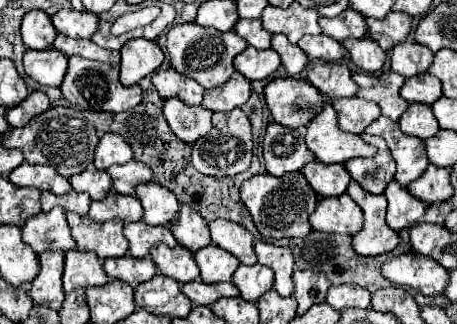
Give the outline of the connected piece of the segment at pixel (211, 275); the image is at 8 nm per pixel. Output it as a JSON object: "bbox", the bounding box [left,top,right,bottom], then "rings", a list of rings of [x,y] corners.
{"bbox":[194,243,238,283],"rings":[[[210,243],[204,249],[198,249],[194,253],[194,259],[200,267],[200,277],[204,283],[220,283],[230,281],[234,271],[238,269],[238,259],[232,253],[226,253],[224,249],[218,249],[218,245]]]}

